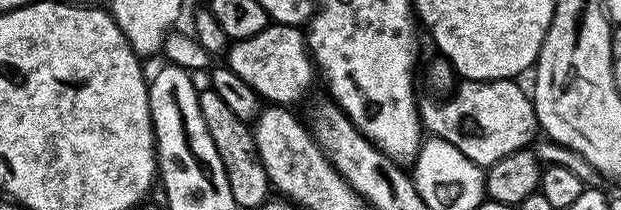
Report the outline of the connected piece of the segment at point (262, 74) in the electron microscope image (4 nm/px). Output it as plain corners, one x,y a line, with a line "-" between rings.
269,23
258,34
235,41
227,49
227,56
227,67
249,84
257,96
276,106
295,105
295,100
302,99
304,91
312,84
314,65
308,54
306,36
295,24

